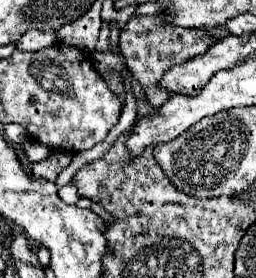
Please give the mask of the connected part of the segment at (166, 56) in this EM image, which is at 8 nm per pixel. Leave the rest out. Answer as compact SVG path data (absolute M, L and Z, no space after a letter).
M133 16L127 22L125 30L121 32L119 48L121 48L121 54L125 58L125 64L127 64L129 72L147 90L147 100L157 110L169 98L169 94L159 88L159 80L161 80L163 72L167 72L175 64L187 62L189 58L193 58L197 54L203 54L213 42L215 40L203 30L179 28L179 26L177 28L175 26L163 26L161 18L157 18L157 16Z

